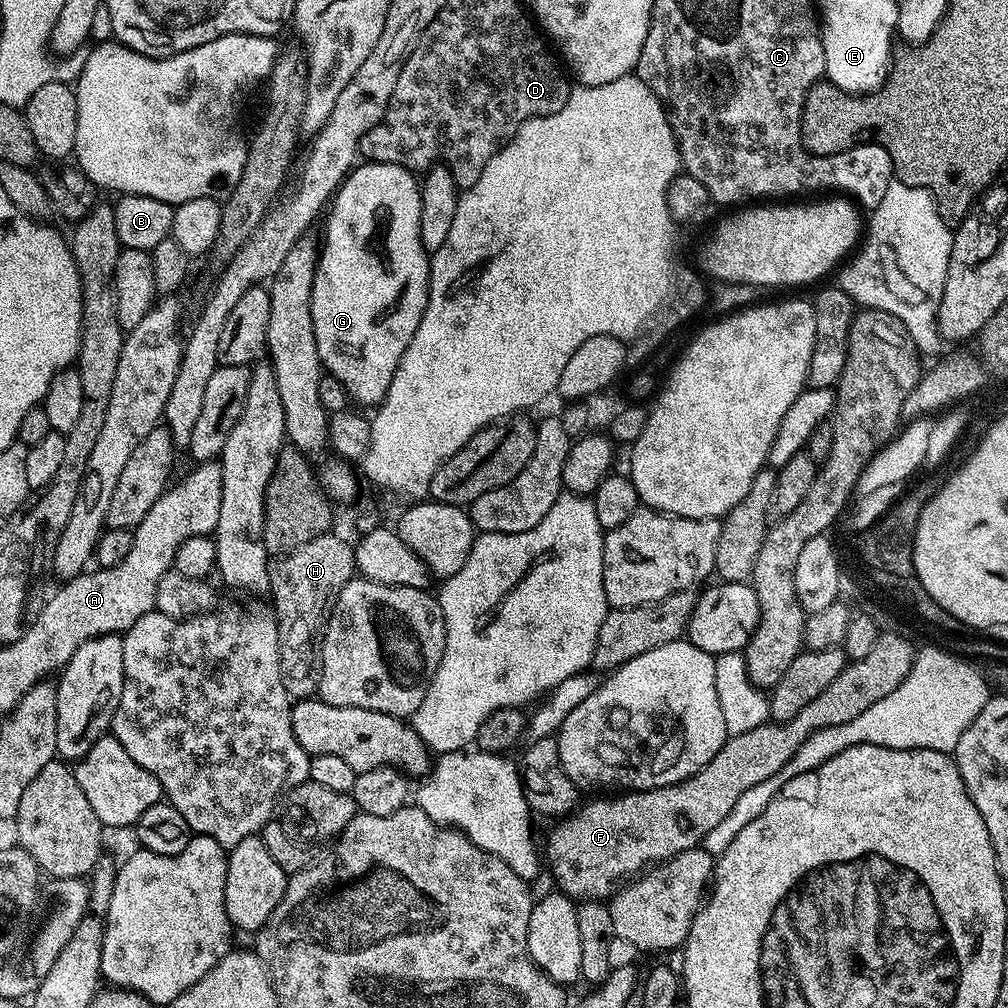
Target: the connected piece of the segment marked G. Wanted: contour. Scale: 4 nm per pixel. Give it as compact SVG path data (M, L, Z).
M364 162L359 166L353 167L352 171L344 177L343 184L336 189L331 201L330 207L327 209L326 217L328 221L324 224L324 244L322 240L322 247L319 249L316 257L316 273L314 274L314 290L310 298L310 314L314 318L314 342L318 342L318 358L320 359L323 371L329 376L338 378L338 382L342 382L342 386L348 391L349 397L353 401L356 400L360 404L372 404L371 406L379 405L380 401L384 399L386 390L390 386L390 382L394 378L394 374L398 370L398 362L402 358L402 354L406 350L406 346L410 346L410 338L414 338L414 330L418 330L418 322L422 322L422 314L428 305L428 270L430 267L429 253L424 251L422 246L422 238L420 237L420 215L422 214L422 206L420 205L420 184L417 177L409 172L407 168L398 166L397 164L377 164L375 162Z

